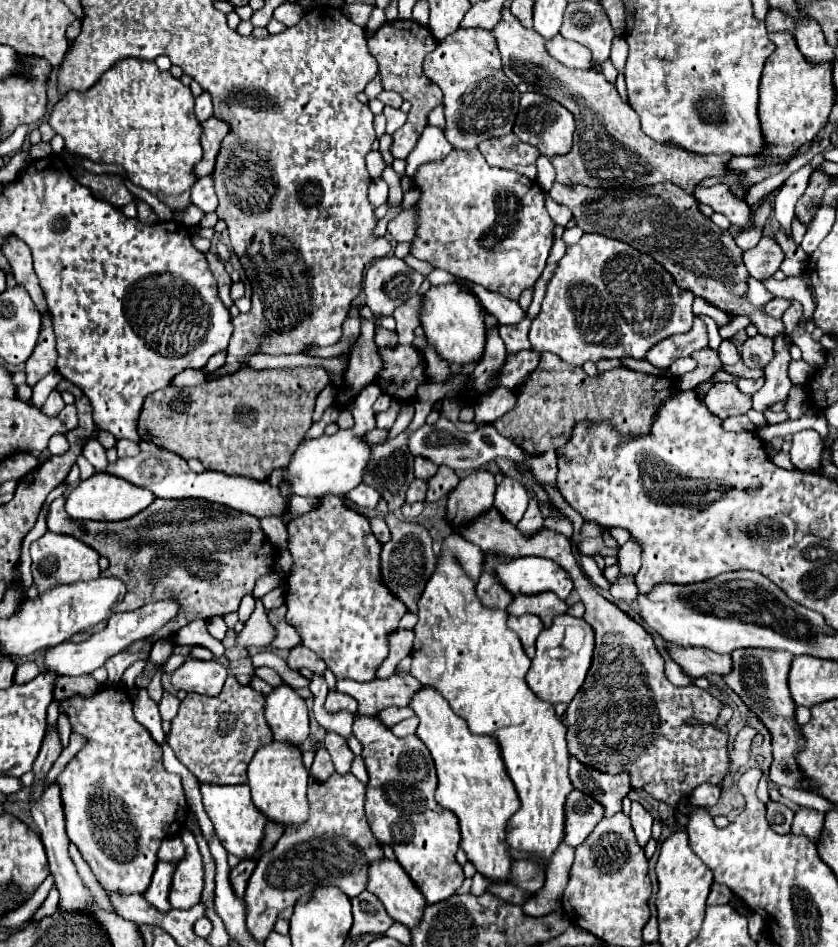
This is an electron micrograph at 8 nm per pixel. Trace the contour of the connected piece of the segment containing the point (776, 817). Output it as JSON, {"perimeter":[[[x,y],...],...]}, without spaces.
{"perimeter":[[[770,800],[770,802],[766,804],[766,808],[768,808],[766,820],[768,820],[770,828],[772,828],[774,832],[778,832],[778,834],[788,834],[788,832],[790,832],[790,826],[792,826],[794,812],[792,812],[788,806],[784,806],[784,804],[780,804],[780,802],[774,802],[774,800]]]}

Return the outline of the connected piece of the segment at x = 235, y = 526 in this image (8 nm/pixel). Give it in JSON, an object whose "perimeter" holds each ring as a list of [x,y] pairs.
{"perimeter":[[[64,498],[50,504],[48,530],[74,536],[110,560],[104,576],[120,578],[128,586],[124,602],[114,612],[136,610],[164,598],[180,600],[178,616],[148,638],[150,642],[174,636],[196,618],[208,620],[210,616],[236,612],[240,598],[252,592],[256,578],[274,568],[276,548],[262,532],[258,518],[222,504],[156,498],[146,510],[122,522],[78,522],[68,516],[64,504]]]}

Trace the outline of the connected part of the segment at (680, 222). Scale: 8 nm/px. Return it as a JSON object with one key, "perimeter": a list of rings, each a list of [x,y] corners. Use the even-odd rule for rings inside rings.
{"perimeter":[[[554,182],[552,198],[572,210],[576,226],[580,226],[584,234],[604,234],[608,238],[626,242],[640,252],[650,254],[674,276],[682,288],[690,290],[692,294],[706,298],[720,310],[750,316],[752,324],[756,324],[762,336],[774,338],[784,334],[786,328],[782,320],[762,314],[760,306],[742,302],[748,272],[742,262],[742,250],[736,246],[734,236],[706,218],[698,210],[696,198],[682,192],[682,188],[674,186],[672,182],[638,190],[616,190],[616,200],[612,200],[610,194],[600,188],[586,188],[580,184],[560,186]],[[648,202],[652,202],[652,206]]]}

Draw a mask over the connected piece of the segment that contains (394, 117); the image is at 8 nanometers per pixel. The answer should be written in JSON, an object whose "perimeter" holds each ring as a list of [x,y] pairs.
{"perimeter":[[[384,108],[384,116],[386,116],[386,120],[388,120],[388,124],[386,124],[386,134],[394,134],[404,122],[406,122],[406,114],[402,112],[402,110],[398,110],[398,108]]]}

